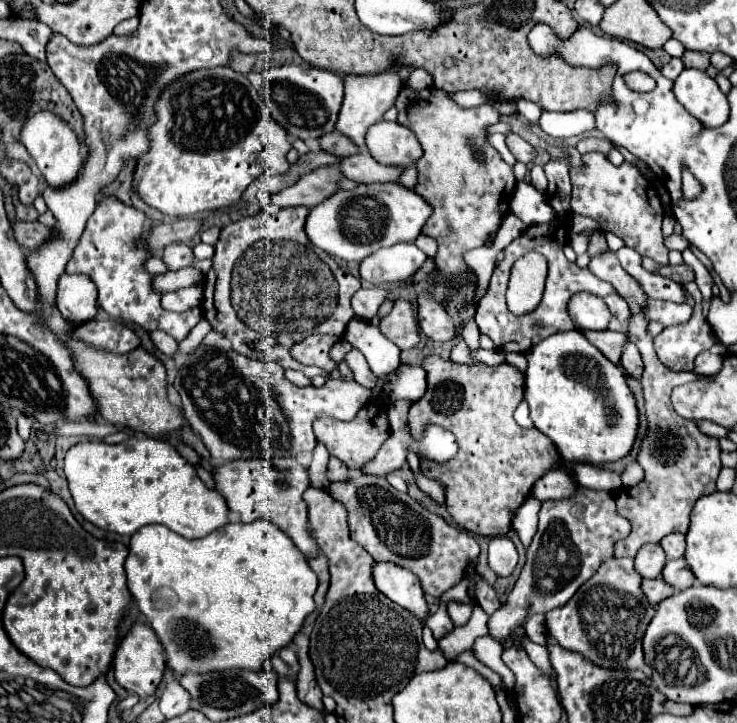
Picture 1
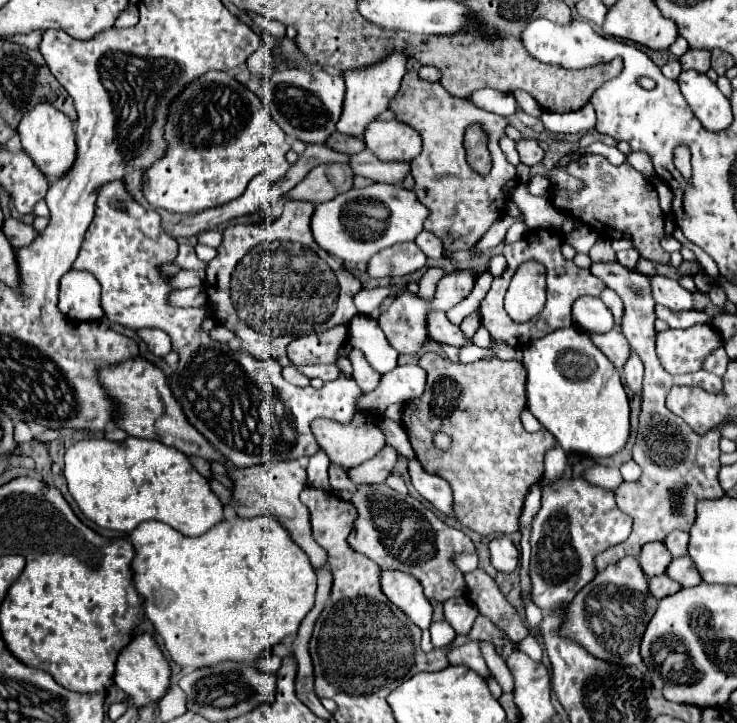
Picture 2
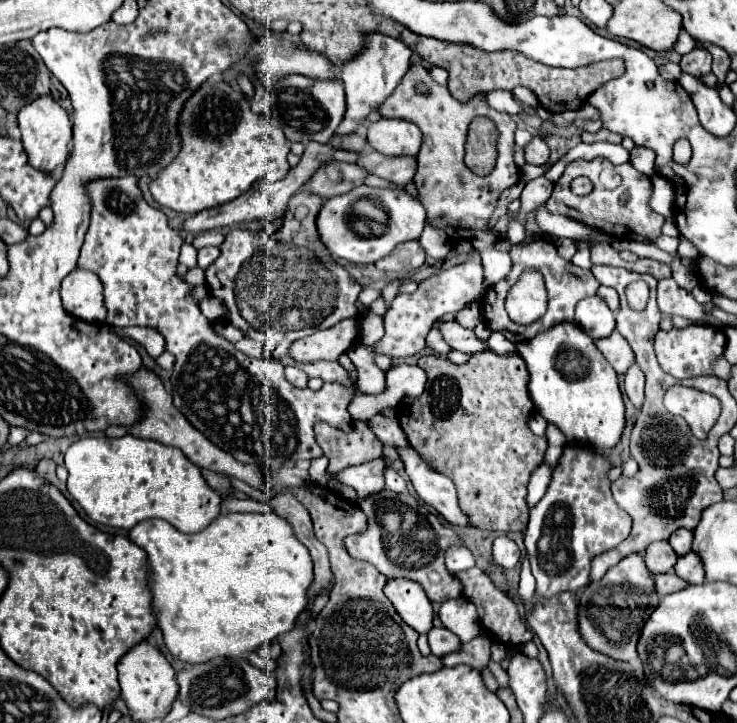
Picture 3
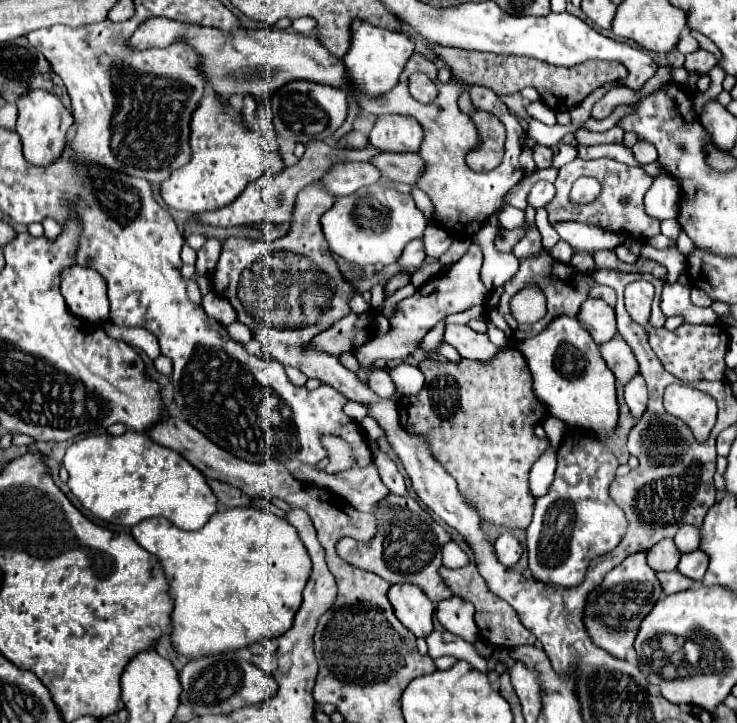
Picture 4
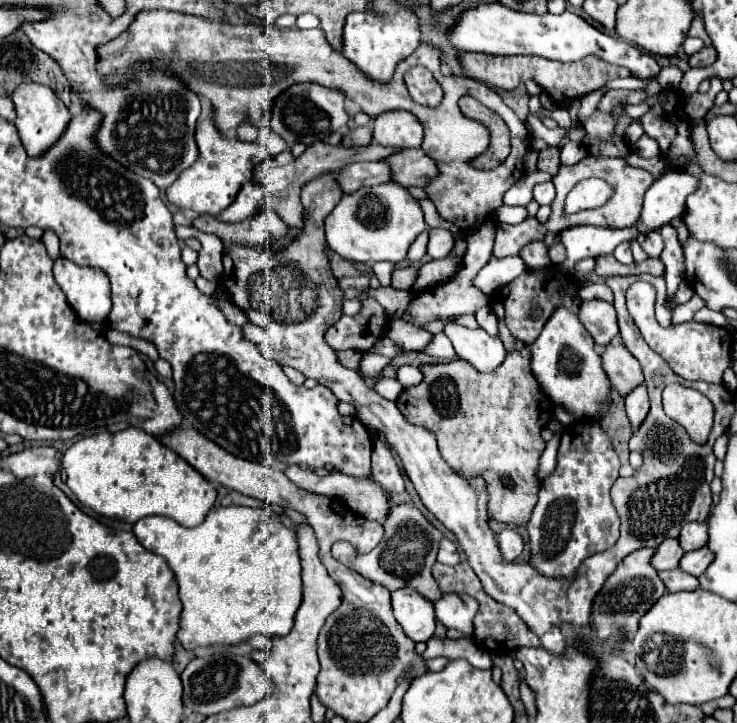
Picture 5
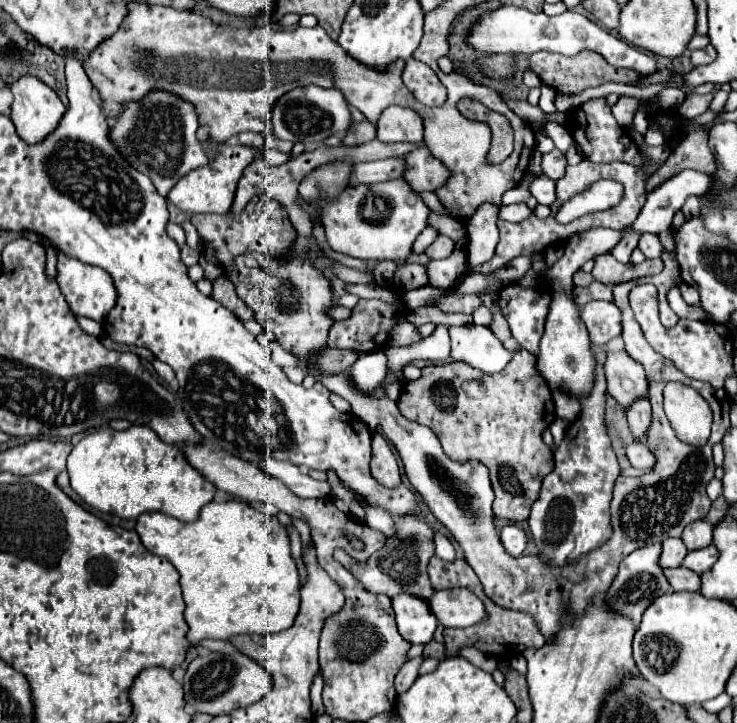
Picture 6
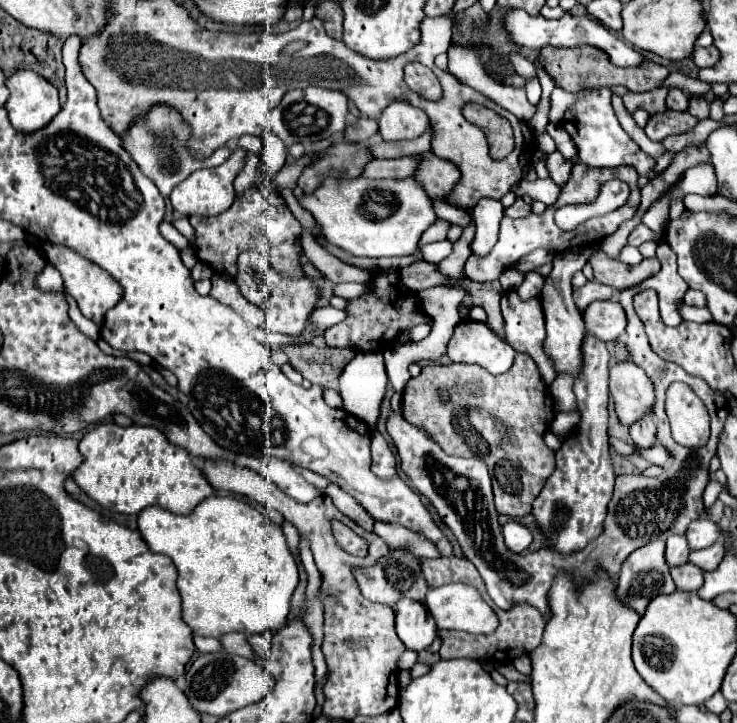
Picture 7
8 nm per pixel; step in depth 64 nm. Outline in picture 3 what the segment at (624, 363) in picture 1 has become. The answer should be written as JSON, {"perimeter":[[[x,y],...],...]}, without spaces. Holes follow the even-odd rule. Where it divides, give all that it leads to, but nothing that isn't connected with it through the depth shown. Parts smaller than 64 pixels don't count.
{"perimeter":[[[636,362],[624,374],[624,392],[634,402],[636,408],[642,406],[642,400],[644,400],[644,374],[642,374],[642,370]]]}

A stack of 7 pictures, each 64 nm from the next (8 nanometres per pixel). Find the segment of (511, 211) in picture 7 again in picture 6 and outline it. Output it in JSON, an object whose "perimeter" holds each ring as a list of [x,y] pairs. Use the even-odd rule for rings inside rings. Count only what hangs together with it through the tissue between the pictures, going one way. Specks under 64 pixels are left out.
{"perimeter":[[[516,204],[516,206],[502,206],[500,212],[498,212],[498,218],[500,220],[506,220],[506,222],[522,222],[530,216],[530,208],[526,204]]]}

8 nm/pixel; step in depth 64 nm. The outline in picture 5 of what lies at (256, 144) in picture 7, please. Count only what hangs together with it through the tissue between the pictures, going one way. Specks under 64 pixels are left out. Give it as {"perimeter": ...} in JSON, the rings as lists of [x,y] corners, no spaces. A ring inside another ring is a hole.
{"perimeter":[[[244,118],[244,122],[238,126],[236,134],[238,134],[238,138],[244,138],[244,140],[256,140],[258,138],[258,130],[252,122],[248,122],[248,118]]]}

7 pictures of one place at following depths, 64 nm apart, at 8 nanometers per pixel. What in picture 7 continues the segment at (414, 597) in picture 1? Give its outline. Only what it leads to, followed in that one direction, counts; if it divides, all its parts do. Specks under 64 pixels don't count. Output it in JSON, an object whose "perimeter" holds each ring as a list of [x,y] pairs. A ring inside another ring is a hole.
{"perimeter":[[[400,598],[396,602],[396,632],[410,650],[424,650],[436,638],[436,622],[422,602]]]}

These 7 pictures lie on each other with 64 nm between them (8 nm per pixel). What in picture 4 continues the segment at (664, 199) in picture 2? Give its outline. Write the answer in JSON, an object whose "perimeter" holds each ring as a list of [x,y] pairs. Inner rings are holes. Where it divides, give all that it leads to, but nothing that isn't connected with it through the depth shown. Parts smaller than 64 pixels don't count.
{"perimeter":[[[662,172],[654,178],[652,188],[646,192],[646,198],[644,198],[646,212],[658,220],[676,218],[678,198],[680,198],[678,180],[670,178],[666,172]]]}

